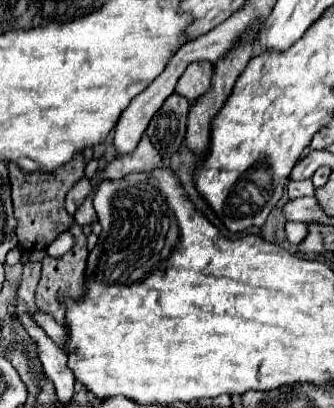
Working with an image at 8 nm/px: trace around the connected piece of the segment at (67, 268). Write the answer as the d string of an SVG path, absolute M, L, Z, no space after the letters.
M73 222L69 226L69 232L75 236L75 244L73 248L59 256L59 258L53 258L53 256L45 256L43 258L43 274L41 274L41 280L39 280L39 286L35 290L35 304L41 312L47 312L51 314L59 324L65 326L65 306L57 300L59 296L81 296L83 290L85 290L85 260L87 260L87 238L81 230L81 226L77 222Z

